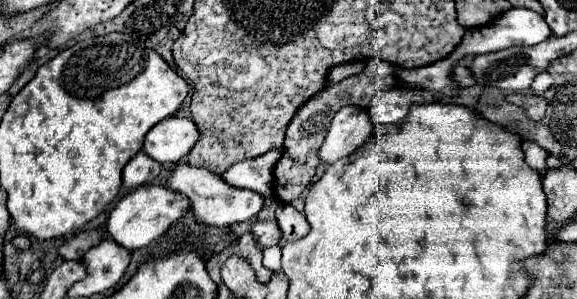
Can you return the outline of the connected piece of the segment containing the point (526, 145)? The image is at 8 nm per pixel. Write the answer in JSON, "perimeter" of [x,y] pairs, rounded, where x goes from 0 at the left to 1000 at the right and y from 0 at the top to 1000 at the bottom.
{"perimeter":[[[912,468],[912,475],[905,475],[905,502],[912,508],[912,548],[915,548],[919,562],[925,562],[925,569],[936,575],[936,582],[943,582],[943,575],[950,569],[950,555],[946,555],[950,508],[943,508],[932,482]]]}

